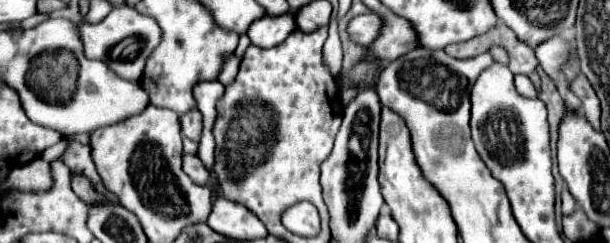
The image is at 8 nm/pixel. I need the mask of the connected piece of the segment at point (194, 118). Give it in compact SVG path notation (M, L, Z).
M199 110L187 112L181 116L181 132L193 142L201 140L201 130L203 130L203 116Z

